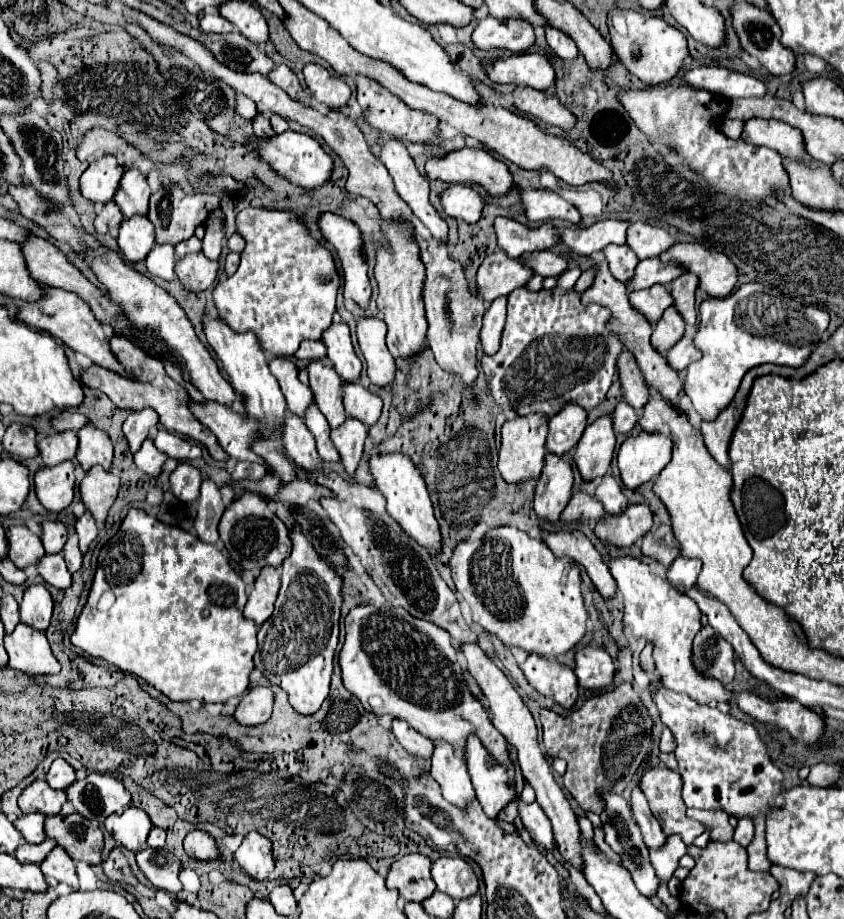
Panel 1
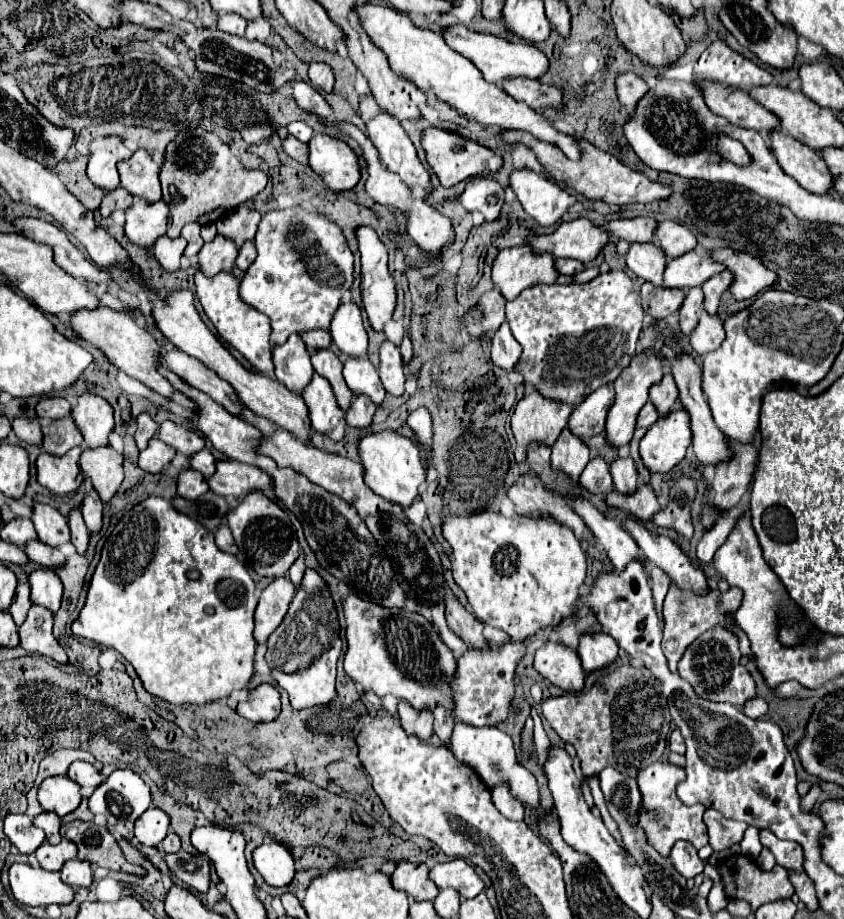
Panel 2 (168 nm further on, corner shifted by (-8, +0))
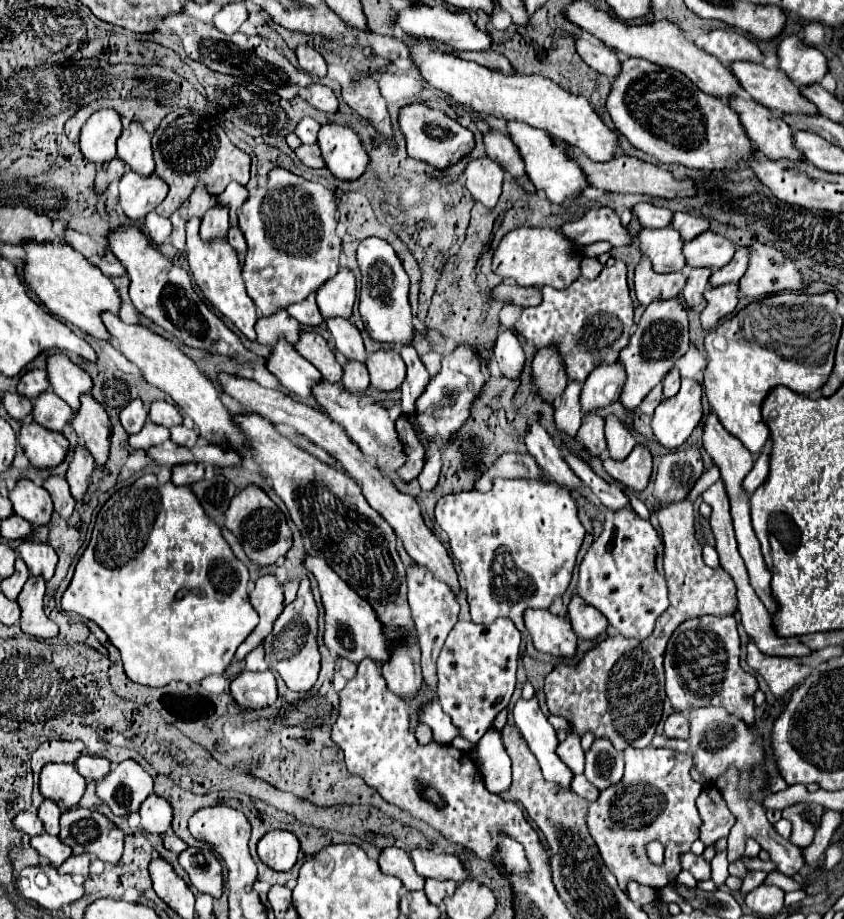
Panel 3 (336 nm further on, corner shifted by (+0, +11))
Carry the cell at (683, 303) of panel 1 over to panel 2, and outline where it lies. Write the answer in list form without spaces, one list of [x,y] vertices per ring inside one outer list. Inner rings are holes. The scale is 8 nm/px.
[[[725,270],[717,276],[713,276],[711,280],[707,280],[701,288],[705,292],[705,302],[703,302],[703,308],[709,312],[709,314],[717,314],[719,306],[721,306],[721,296],[729,290],[729,284],[733,284],[733,272]]]

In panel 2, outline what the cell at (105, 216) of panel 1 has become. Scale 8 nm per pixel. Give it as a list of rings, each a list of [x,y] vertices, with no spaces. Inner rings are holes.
[[[115,188],[113,192],[107,192],[103,196],[103,202],[101,202],[101,216],[109,216],[113,210],[121,208],[121,210],[127,210],[129,204],[133,204],[133,196],[129,192],[125,192],[125,188]]]

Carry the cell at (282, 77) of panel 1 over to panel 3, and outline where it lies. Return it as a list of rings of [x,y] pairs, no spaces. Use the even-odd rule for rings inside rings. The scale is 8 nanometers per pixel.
[[[311,83],[309,87],[305,87],[305,93],[307,93],[307,103],[313,105],[315,109],[319,111],[325,111],[325,113],[335,113],[337,111],[337,97],[335,93],[325,87],[325,85],[319,85],[319,83]]]

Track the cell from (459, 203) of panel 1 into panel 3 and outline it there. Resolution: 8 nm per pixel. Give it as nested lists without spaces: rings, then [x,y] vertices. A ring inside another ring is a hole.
[[[473,159],[465,167],[463,179],[465,179],[465,187],[469,189],[473,199],[491,209],[491,207],[495,207],[495,203],[501,195],[503,175],[505,175],[503,169],[495,161]]]

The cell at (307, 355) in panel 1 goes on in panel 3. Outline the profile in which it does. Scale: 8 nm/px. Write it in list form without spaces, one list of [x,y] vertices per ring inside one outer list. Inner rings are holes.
[[[307,297],[305,301],[301,301],[301,303],[297,303],[297,305],[291,305],[289,309],[287,309],[287,313],[291,315],[291,317],[295,317],[301,325],[305,325],[305,327],[317,327],[317,325],[321,325],[321,321],[323,321],[323,317],[321,317],[321,313],[319,313],[319,309],[317,309],[317,303],[315,303],[315,297]]]

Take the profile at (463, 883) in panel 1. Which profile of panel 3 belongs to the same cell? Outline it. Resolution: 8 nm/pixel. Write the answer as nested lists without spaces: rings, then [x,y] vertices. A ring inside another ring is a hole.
[[[413,849],[409,855],[415,863],[415,871],[425,879],[453,879],[455,883],[467,879],[467,871],[457,855],[435,853],[431,849]]]

